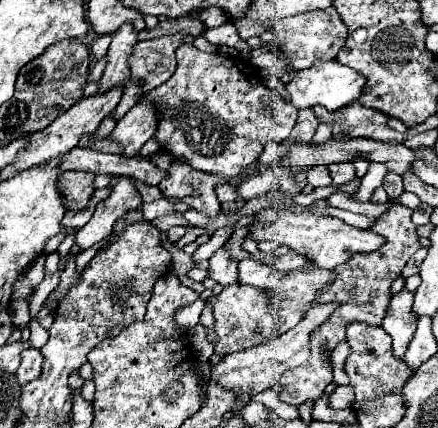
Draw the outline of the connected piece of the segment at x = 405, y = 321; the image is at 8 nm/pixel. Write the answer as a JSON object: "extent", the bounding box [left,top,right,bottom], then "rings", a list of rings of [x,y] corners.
{"extent":[381,289,415,359],"rings":[[[403,289],[391,299],[387,307],[387,315],[381,325],[393,339],[393,355],[397,359],[403,359],[403,353],[407,353],[407,345],[415,333],[411,305],[413,305],[413,293]]]}

